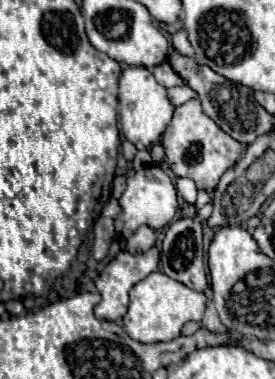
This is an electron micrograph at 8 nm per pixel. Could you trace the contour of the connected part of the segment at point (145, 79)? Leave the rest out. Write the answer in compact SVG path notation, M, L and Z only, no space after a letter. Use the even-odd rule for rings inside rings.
M128 66L122 70L120 74L120 130L126 140L130 140L138 150L152 148L156 142L160 142L160 136L164 132L164 126L170 122L172 112L174 112L174 106L166 98L166 88L156 82L150 70L142 66Z

